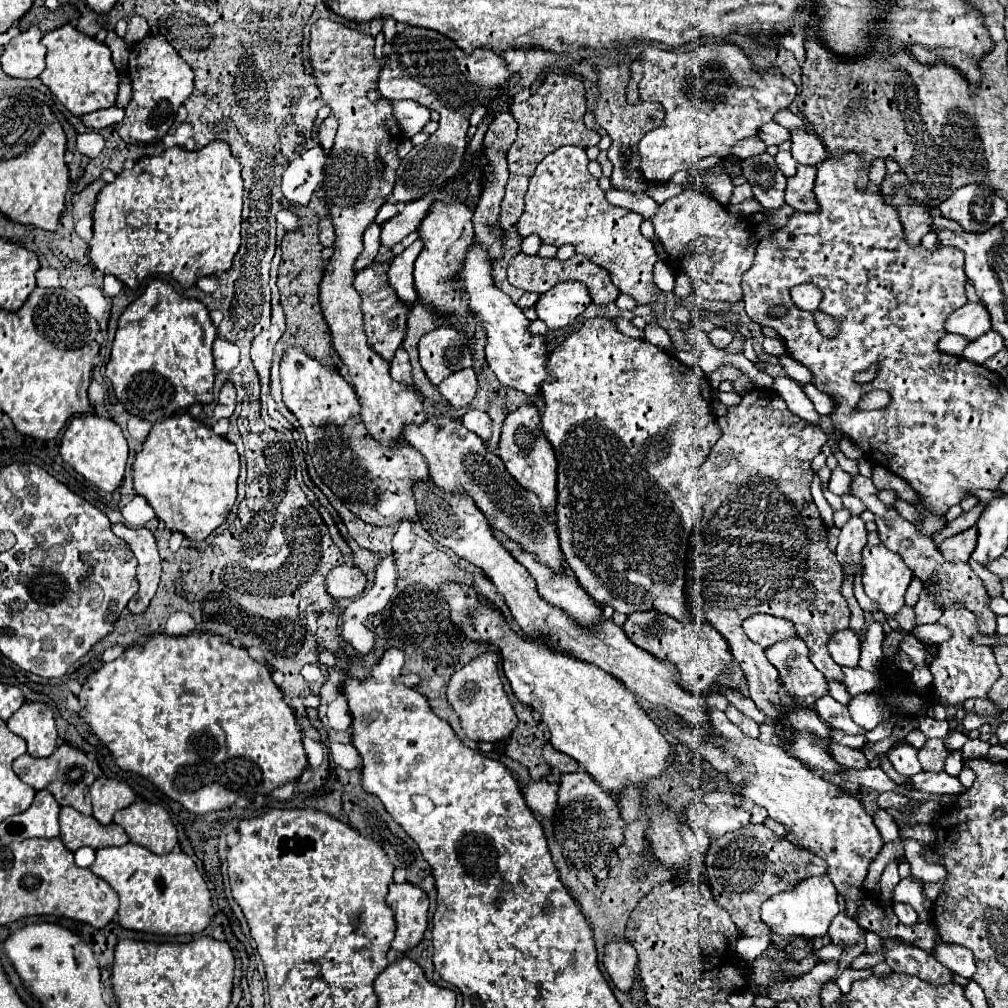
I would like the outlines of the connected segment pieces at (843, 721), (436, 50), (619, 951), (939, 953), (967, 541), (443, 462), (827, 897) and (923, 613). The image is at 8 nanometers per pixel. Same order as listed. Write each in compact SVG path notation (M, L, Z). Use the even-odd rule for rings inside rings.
M822 696L820 700L816 700L816 712L832 728L840 728L846 734L866 734L866 730L862 730L858 724L852 722L852 718L848 714L848 708L838 704L832 696Z
M406 26L404 44L394 46L386 68L380 72L378 90L386 100L414 100L426 108L438 110L440 126L424 144L414 146L400 160L392 192L396 202L414 202L454 180L464 166L468 148L466 130L470 126L474 108L492 108L500 100L500 94L514 96L510 90L514 90L516 84L516 74L508 72L508 64L498 52L478 48L472 54L466 54L456 48L450 38L434 30Z
M610 942L606 946L606 956L604 956L604 966L606 972L610 974L614 986L622 992L630 992L632 982L634 982L634 970L636 970L636 950L628 942Z
M940 940L935 943L932 954L946 968L952 968L956 974L960 974L964 978L972 978L972 974L976 970L974 968L974 954L968 948L950 946Z
M968 528L956 536L946 538L938 548L940 554L946 560L960 560L960 562L968 562L970 554L976 548L976 538L978 538L978 530L976 528Z
M436 414L422 426L408 424L404 428L404 440L426 458L430 476L438 488L444 488L444 492L450 494L470 496L486 516L490 528L502 532L508 540L514 540L516 544L526 548L526 552L536 554L536 560L552 568L552 572L570 572L560 550L554 518L542 508L534 492L524 490L516 484L516 480L506 472L502 460L494 452L490 452L484 442L474 436L474 432L468 432L458 420L450 416Z
M814 876L814 878L802 880L796 888L790 888L766 900L766 904L762 904L762 922L768 924L772 934L778 934L784 938L796 938L796 936L816 938L828 932L828 926L838 912L840 912L838 892L834 884L830 882L828 876Z
M924 590L920 592L920 600L918 600L916 608L914 608L914 614L916 614L916 618L914 618L916 626L934 624L938 620L938 616L942 616L940 610L936 608L936 604L932 602L932 598L928 598L928 594Z

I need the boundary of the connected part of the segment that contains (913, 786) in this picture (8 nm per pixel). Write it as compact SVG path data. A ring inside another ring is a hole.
M920 772L916 776L910 776L894 792L908 796L910 790L924 792L924 794L960 794L960 792L966 792L962 788L960 780L954 776L948 776L946 772Z

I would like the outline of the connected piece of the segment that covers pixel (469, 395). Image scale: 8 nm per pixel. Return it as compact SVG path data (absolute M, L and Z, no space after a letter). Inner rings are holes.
M472 368L454 372L438 386L438 392L442 394L442 398L450 406L456 406L456 408L470 406L470 402L476 396L476 390L478 390L478 380L476 380L476 372Z

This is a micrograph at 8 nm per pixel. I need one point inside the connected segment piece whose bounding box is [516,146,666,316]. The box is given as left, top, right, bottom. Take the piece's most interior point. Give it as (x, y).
(564, 205)

